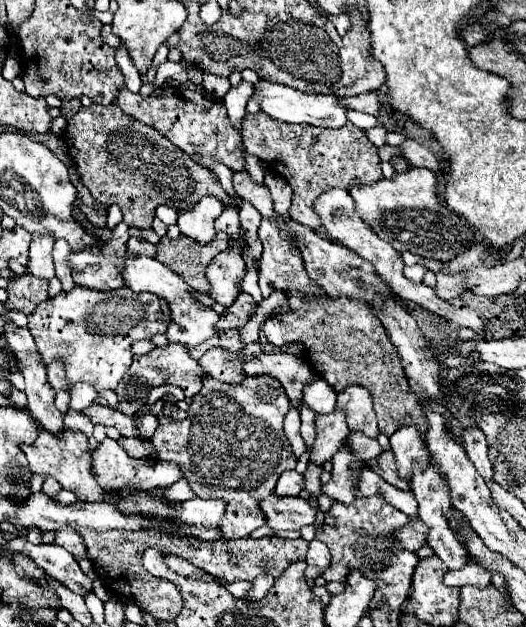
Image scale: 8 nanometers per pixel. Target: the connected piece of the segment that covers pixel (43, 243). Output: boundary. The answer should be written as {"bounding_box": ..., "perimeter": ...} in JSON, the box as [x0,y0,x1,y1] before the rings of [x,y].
{"bounding_box":[27,235,55,281],"perimeter":[[[33,235],[33,243],[31,243],[31,251],[29,251],[31,261],[27,265],[31,275],[43,277],[47,281],[55,277],[53,259],[51,259],[53,243],[55,243],[55,239],[51,239],[49,235]]]}

